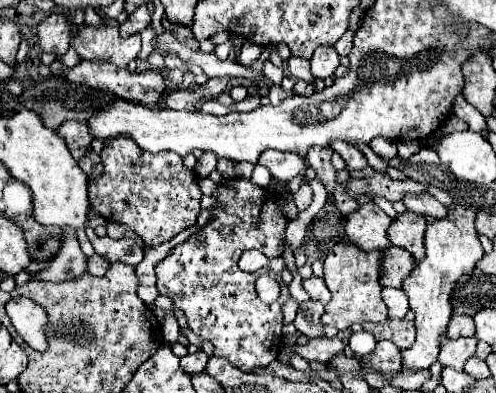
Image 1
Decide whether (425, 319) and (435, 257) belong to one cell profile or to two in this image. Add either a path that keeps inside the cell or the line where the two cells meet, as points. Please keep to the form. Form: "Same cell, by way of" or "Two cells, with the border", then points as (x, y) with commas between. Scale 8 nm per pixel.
Same cell, by way of (429, 286)

